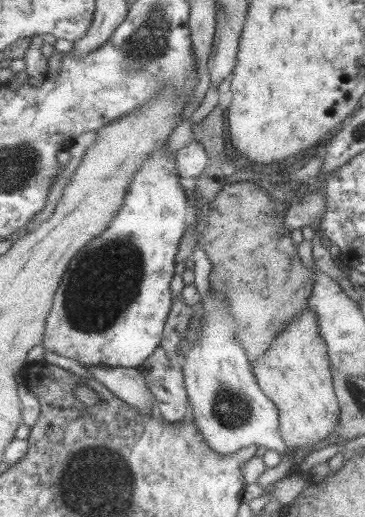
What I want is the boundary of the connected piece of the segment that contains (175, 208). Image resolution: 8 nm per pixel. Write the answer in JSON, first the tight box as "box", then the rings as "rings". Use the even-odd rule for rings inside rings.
{"box":[42,145,191,368],"rings":[[[167,145],[151,155],[143,169],[134,175],[123,209],[101,236],[94,238],[78,253],[67,269],[47,319],[42,340],[44,350],[78,361],[83,366],[105,364],[112,367],[139,368],[163,340],[165,325],[175,296],[171,282],[175,278],[179,243],[190,225],[191,202],[177,173],[177,154],[169,156]]]}

